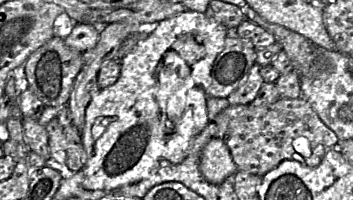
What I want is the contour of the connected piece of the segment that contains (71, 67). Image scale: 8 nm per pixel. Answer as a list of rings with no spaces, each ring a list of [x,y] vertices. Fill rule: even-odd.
[[[53,37],[33,52],[23,66],[28,89],[45,107],[67,106],[75,78],[82,67],[82,54],[68,47],[64,39]]]

